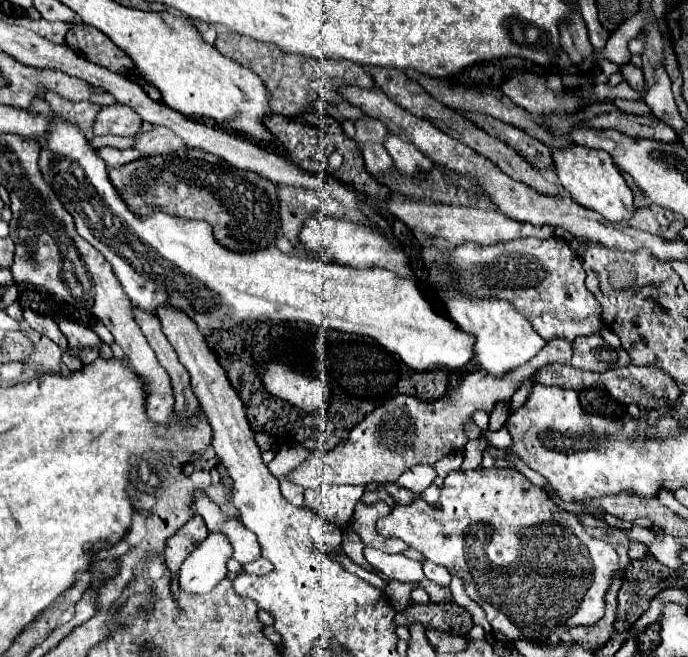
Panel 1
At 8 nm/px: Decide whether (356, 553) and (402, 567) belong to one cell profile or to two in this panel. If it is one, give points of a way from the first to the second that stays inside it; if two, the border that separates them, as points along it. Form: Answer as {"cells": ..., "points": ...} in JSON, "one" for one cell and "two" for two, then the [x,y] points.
{"cells":"two","points":[[366,547],[364,548],[364,558],[366,558],[366,560],[370,563],[370,566],[372,566],[372,568],[374,569],[373,571]]}

